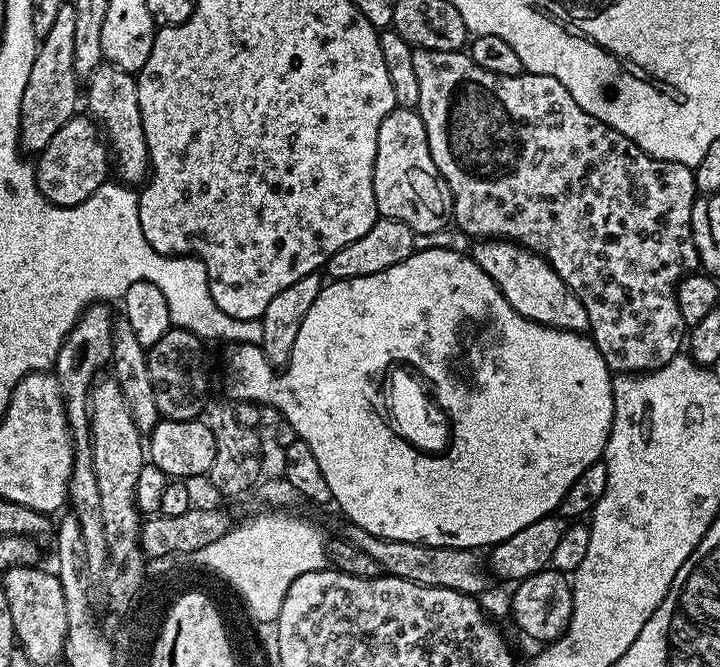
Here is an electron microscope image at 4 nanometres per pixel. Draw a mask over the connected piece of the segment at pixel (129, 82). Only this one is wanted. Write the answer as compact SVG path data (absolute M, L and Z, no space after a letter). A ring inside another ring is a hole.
M107 62L100 63L86 80L86 100L92 107L91 115L98 121L103 135L106 137L106 143L110 153L111 163L121 181L128 186L140 186L149 179L150 161L148 158L148 147L146 146L146 134L142 126L142 110L138 106L138 86L136 85L136 76L133 73L122 70L118 66Z

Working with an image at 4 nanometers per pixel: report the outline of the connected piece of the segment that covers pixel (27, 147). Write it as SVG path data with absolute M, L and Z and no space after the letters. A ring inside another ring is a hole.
M65 2L62 10L58 10L58 18L54 18L54 26L50 26L50 34L46 34L40 41L34 58L34 66L30 69L30 82L26 82L26 90L22 94L22 110L20 111L20 147L25 153L39 154L66 126L66 122L77 115L76 99L81 99L82 84L74 70L74 3Z

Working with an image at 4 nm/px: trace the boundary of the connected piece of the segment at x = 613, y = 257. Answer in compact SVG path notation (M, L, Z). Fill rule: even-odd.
M415 49L414 74L418 74L419 113L426 126L426 138L430 146L430 154L434 166L438 166L441 178L452 195L452 214L454 224L461 233L472 238L485 240L510 240L521 244L529 252L536 252L566 282L569 290L586 306L588 315L588 332L592 341L598 346L608 371L613 374L639 374L653 372L666 362L681 355L682 345L686 340L686 325L682 318L682 310L678 310L676 288L685 276L695 273L700 263L700 255L694 246L690 218L692 207L696 201L696 189L693 169L685 164L675 164L669 160L656 160L647 156L633 140L626 138L618 130L606 126L594 114L586 114L578 102L558 82L558 78L550 78L546 74L521 72L518 76L495 76L490 70L482 70L467 51L447 52L446 50Z

